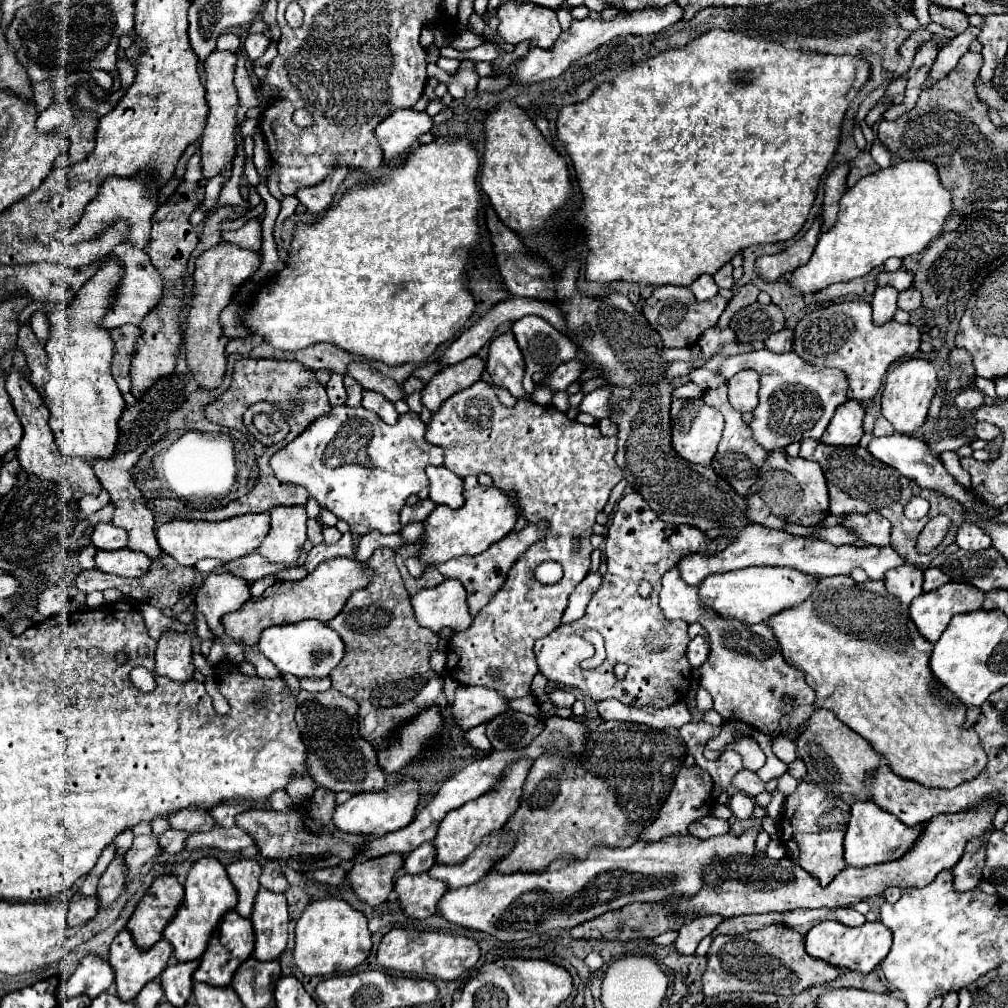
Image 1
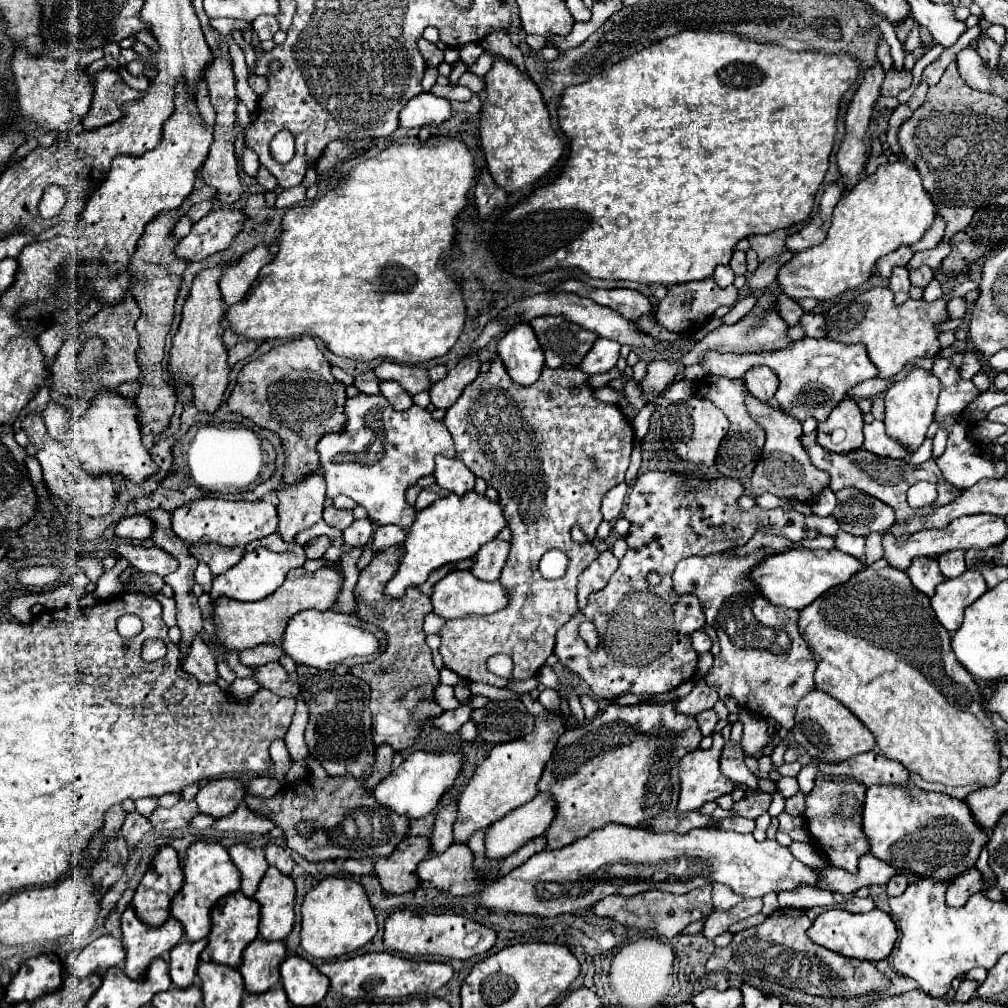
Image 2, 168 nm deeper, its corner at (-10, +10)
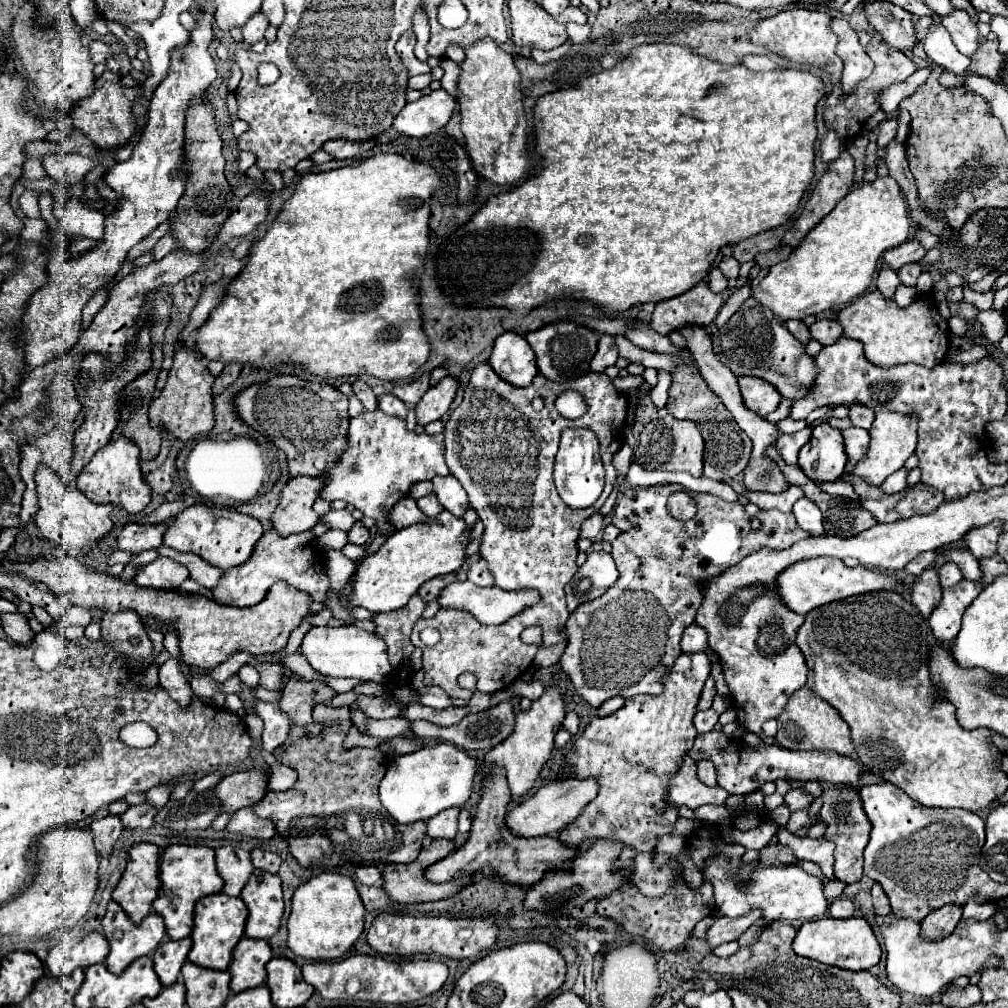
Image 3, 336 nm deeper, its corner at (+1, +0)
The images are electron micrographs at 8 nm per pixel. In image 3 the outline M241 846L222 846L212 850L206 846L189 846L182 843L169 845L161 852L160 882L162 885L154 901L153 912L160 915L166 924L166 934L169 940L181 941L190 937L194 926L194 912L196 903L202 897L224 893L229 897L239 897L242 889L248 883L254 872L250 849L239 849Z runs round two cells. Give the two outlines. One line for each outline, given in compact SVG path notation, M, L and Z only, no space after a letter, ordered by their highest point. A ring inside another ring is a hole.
M182 843L169 845L161 852L160 882L162 885L154 901L153 912L166 924L169 940L181 941L190 937L194 926L196 903L202 897L222 893L224 880L218 874L215 851L206 846L189 846Z
M222 846L215 850L215 863L217 865L218 874L224 880L224 888L222 893L229 897L239 897L242 889L248 883L252 873L254 872L254 864L252 864L250 849L239 849L241 846Z

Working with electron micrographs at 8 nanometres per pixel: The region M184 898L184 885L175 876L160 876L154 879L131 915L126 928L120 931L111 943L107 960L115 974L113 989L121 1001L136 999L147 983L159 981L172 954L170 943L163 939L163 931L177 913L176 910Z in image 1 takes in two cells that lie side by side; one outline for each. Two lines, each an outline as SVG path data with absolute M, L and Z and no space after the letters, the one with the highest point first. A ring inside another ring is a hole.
M160 876L154 879L153 884L146 890L141 902L127 923L126 929L131 932L132 938L139 949L148 951L157 941L163 938L163 931L173 919L177 908L185 898L184 885L175 876Z
M126 928L111 943L107 960L115 974L113 989L121 1001L129 1002L136 999L141 989L150 983L150 981L159 981L161 973L168 966L169 957L171 957L172 948L169 942L161 938L151 949L143 951L137 947L131 932Z

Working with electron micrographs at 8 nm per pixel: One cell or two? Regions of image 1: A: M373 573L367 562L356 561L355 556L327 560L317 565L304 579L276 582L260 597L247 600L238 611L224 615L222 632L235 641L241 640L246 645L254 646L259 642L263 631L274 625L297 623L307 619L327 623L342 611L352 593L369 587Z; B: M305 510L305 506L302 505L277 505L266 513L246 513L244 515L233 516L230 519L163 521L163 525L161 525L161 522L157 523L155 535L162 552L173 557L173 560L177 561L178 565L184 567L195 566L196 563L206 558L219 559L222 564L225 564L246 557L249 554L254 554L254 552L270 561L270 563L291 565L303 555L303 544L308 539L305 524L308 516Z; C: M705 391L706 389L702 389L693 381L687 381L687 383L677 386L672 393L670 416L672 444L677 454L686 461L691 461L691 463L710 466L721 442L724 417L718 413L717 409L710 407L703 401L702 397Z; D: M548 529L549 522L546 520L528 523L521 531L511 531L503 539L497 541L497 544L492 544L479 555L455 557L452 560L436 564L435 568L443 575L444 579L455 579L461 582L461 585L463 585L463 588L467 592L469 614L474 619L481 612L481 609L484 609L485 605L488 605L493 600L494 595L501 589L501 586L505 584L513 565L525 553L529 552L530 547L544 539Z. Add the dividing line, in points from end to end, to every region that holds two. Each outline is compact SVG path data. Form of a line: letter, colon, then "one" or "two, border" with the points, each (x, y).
A: one
B: two, border (269, 512), (269, 529), (255, 549), (256, 551)
C: two, border (672, 398), (687, 398), (701, 398)
D: one

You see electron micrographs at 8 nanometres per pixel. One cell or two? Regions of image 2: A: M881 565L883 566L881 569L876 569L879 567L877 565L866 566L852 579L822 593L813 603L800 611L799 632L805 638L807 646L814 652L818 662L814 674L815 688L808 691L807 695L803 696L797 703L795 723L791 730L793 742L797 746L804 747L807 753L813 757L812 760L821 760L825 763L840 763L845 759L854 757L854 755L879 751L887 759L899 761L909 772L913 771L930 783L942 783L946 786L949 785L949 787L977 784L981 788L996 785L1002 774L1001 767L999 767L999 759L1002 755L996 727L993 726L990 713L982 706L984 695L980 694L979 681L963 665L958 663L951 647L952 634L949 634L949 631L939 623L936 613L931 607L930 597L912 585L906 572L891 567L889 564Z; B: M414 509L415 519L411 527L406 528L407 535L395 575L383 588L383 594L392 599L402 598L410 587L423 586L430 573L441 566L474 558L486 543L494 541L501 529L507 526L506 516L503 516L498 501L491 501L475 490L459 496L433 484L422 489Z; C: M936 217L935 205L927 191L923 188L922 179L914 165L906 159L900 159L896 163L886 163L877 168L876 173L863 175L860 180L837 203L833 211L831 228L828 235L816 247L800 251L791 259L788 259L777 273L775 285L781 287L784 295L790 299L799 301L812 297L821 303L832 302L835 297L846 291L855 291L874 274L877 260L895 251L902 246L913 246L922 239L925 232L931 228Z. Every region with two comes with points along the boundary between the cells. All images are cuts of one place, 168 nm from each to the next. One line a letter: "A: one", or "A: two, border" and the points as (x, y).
A: two, border (815, 688), (827, 692), (842, 702), (870, 730), (877, 750)
B: two, border (450, 493), (435, 500), (423, 509), (416, 511)
C: one

